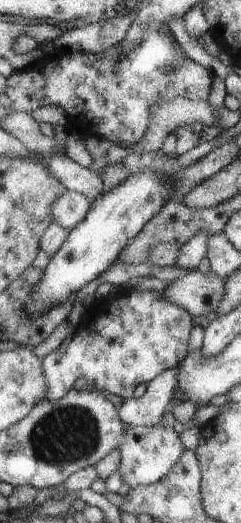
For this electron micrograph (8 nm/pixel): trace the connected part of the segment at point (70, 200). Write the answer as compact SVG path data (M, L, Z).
M67 190L52 203L50 217L54 217L56 224L70 231L86 219L90 206L91 203L82 193Z

